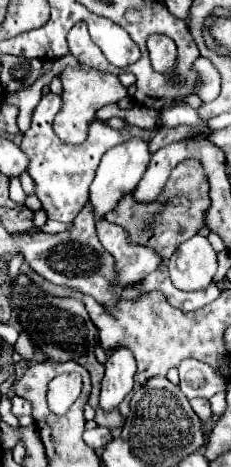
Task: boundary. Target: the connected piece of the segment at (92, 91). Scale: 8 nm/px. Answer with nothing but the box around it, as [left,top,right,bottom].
[53,64,127,144]

